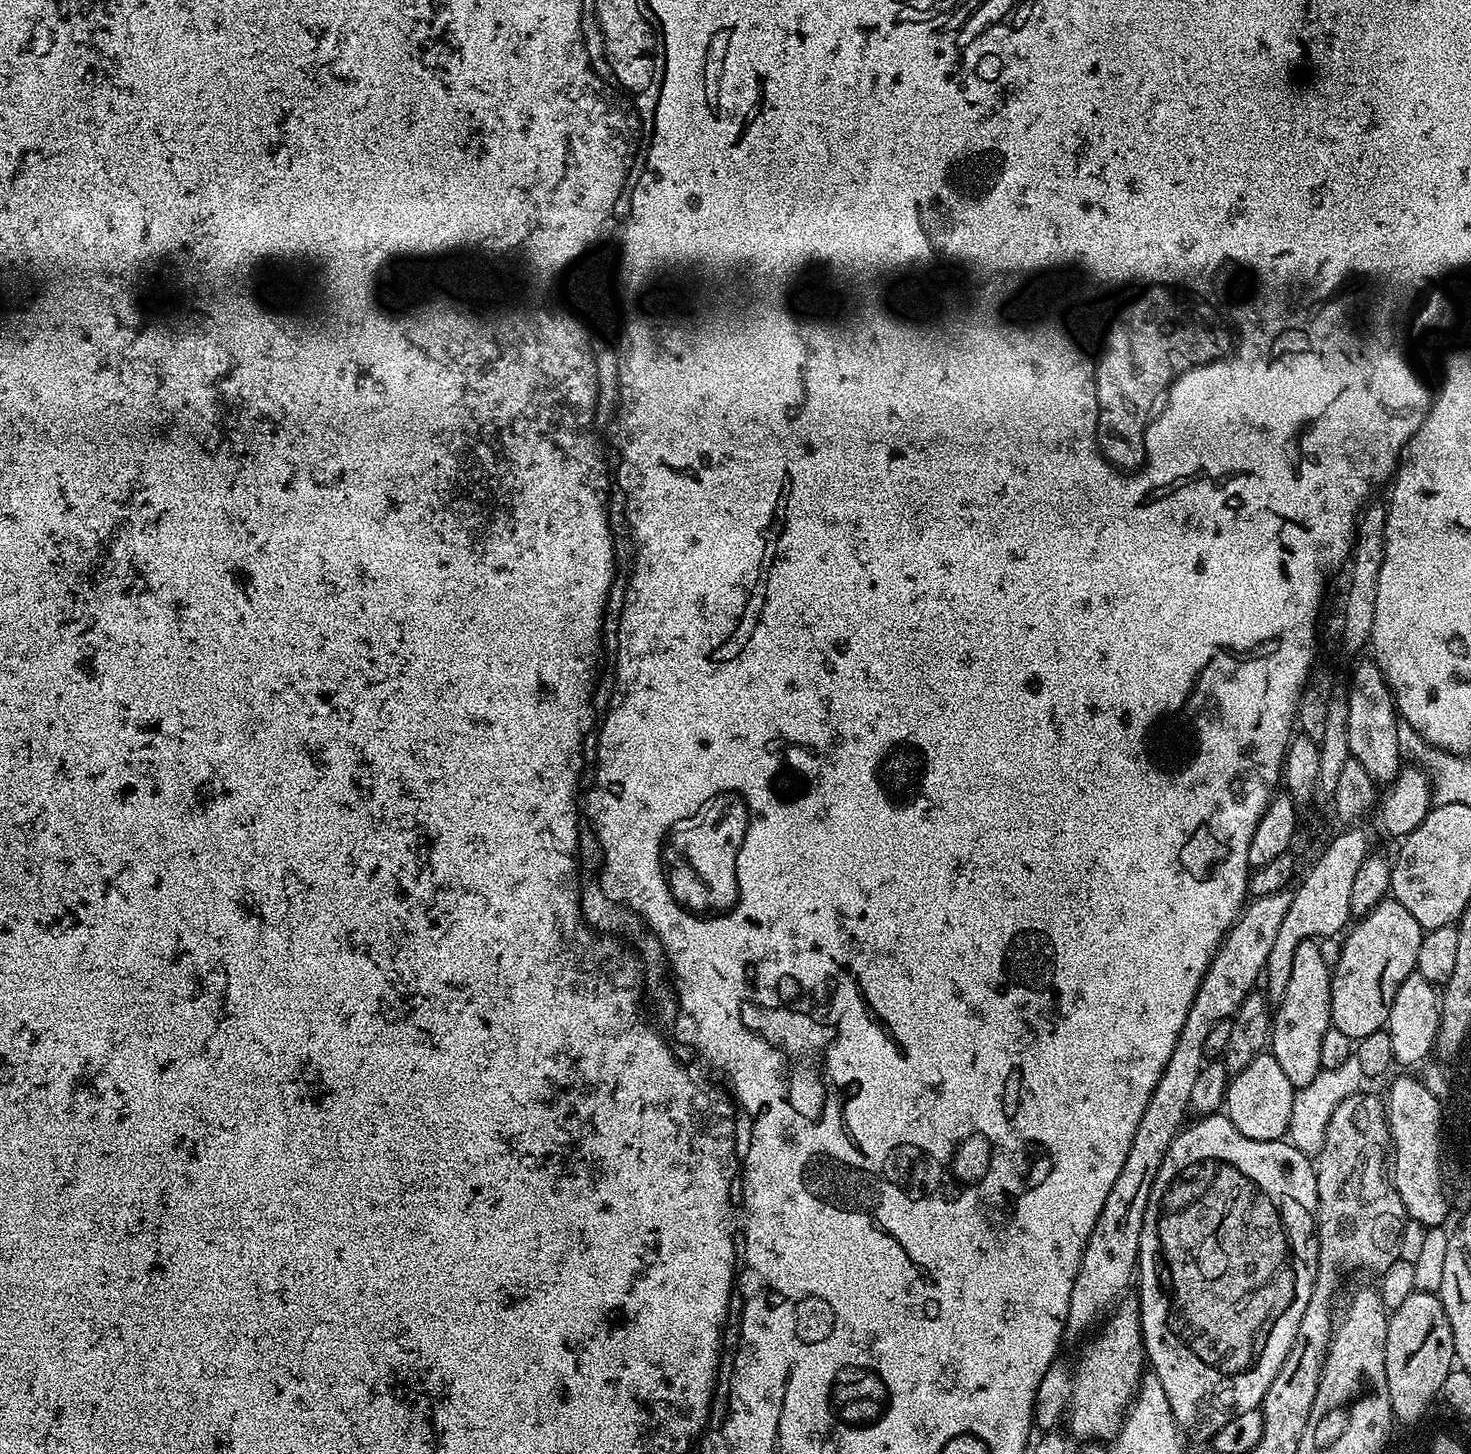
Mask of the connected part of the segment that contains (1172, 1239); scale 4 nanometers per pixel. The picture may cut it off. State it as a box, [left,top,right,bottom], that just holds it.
[1138,1115,1320,1438]

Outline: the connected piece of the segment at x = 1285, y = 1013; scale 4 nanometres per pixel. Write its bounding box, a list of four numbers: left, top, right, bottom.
[1270,940,1332,1088]

